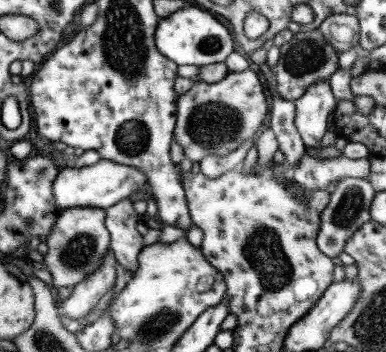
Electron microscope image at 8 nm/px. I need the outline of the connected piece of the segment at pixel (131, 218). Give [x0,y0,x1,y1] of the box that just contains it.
[106,199,142,277]

